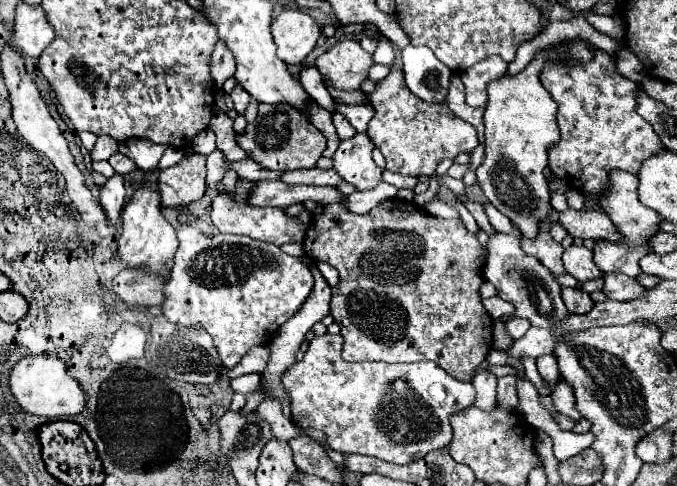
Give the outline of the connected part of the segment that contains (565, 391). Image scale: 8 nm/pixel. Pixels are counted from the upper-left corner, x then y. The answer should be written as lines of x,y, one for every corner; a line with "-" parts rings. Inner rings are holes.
562,380
558,388
552,392
552,404
560,414
572,418
574,422
580,420
580,412
576,410
576,402
574,402
574,390
570,388
568,382

